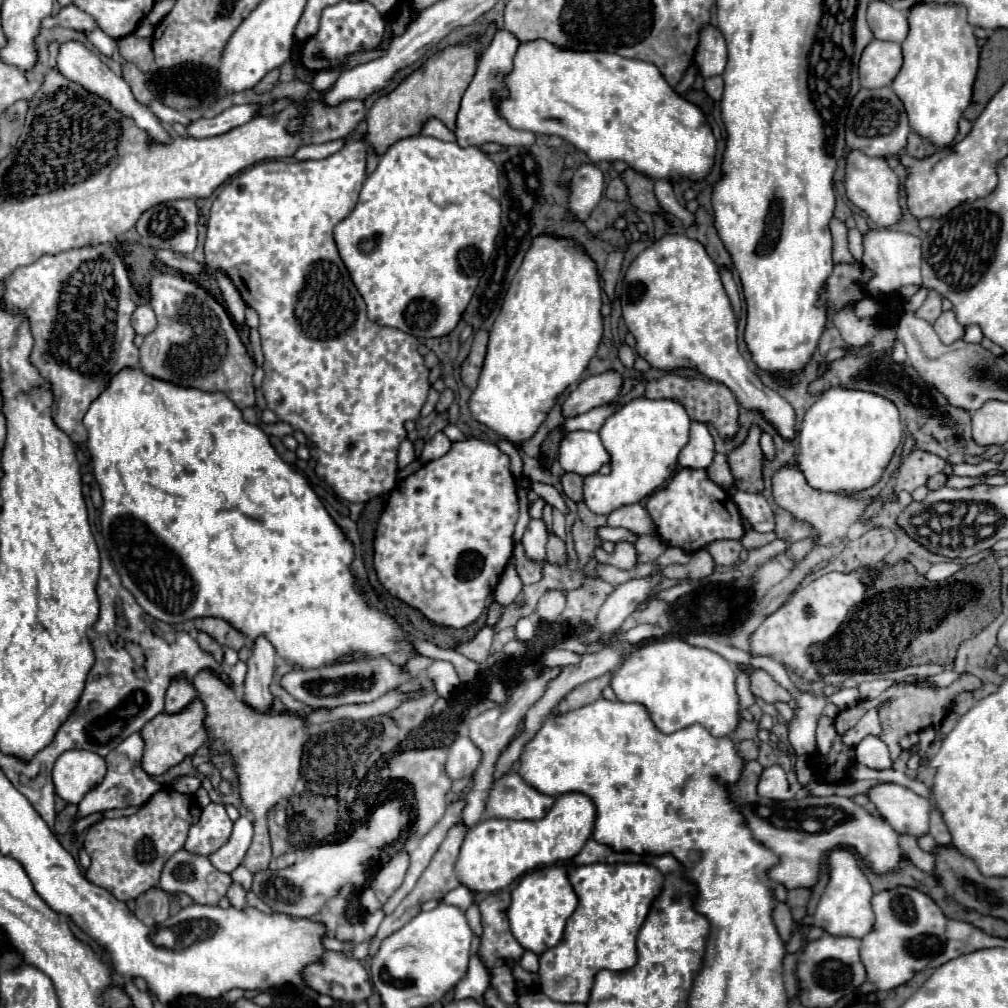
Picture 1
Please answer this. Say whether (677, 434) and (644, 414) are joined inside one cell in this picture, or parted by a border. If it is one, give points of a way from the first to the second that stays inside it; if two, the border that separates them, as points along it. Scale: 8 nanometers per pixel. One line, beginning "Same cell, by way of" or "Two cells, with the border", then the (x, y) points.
Same cell, by way of (679, 428)

